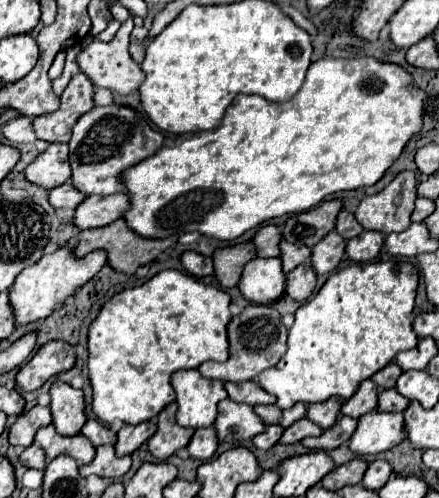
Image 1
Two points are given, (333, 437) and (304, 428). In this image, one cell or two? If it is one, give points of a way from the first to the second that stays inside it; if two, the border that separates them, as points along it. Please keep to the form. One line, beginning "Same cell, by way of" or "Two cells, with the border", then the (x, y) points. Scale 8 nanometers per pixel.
Two cells, with the border (300, 442), (301, 440), (304, 440), (308, 437), (321, 436), (321, 434), (324, 431)

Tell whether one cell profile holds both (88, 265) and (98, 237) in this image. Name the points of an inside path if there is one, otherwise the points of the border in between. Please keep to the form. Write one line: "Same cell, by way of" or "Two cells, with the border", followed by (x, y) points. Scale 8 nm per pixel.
Two cells, with the border (77, 242), (74, 247), (74, 255), (83, 257), (94, 251), (106, 251), (107, 264)

